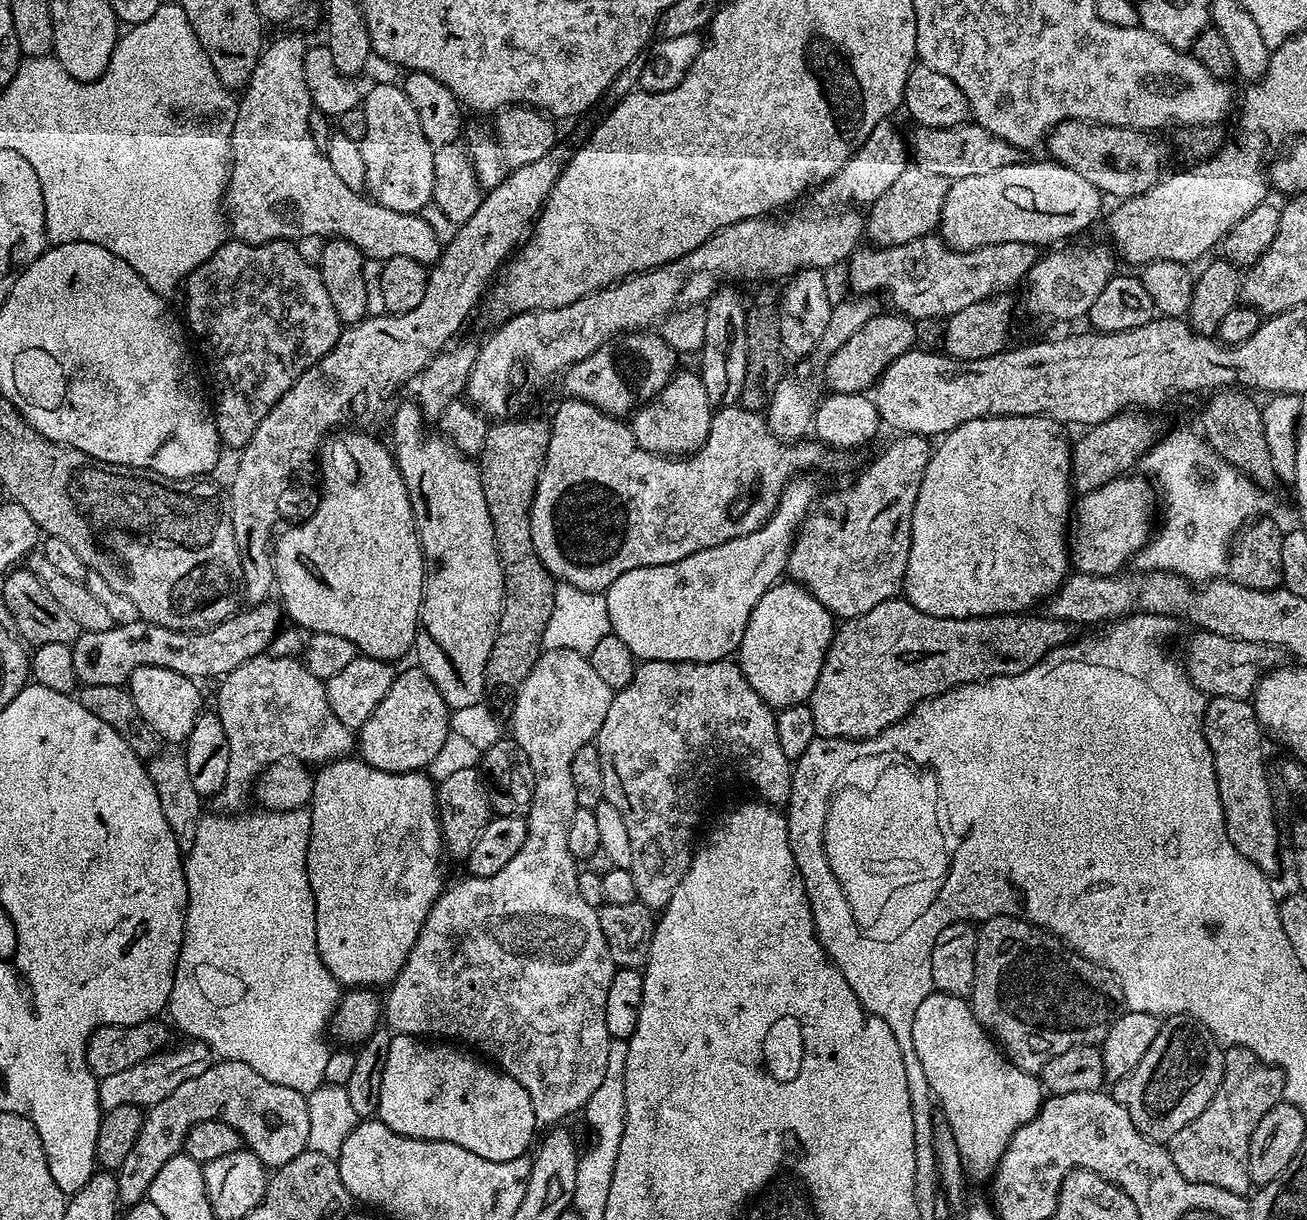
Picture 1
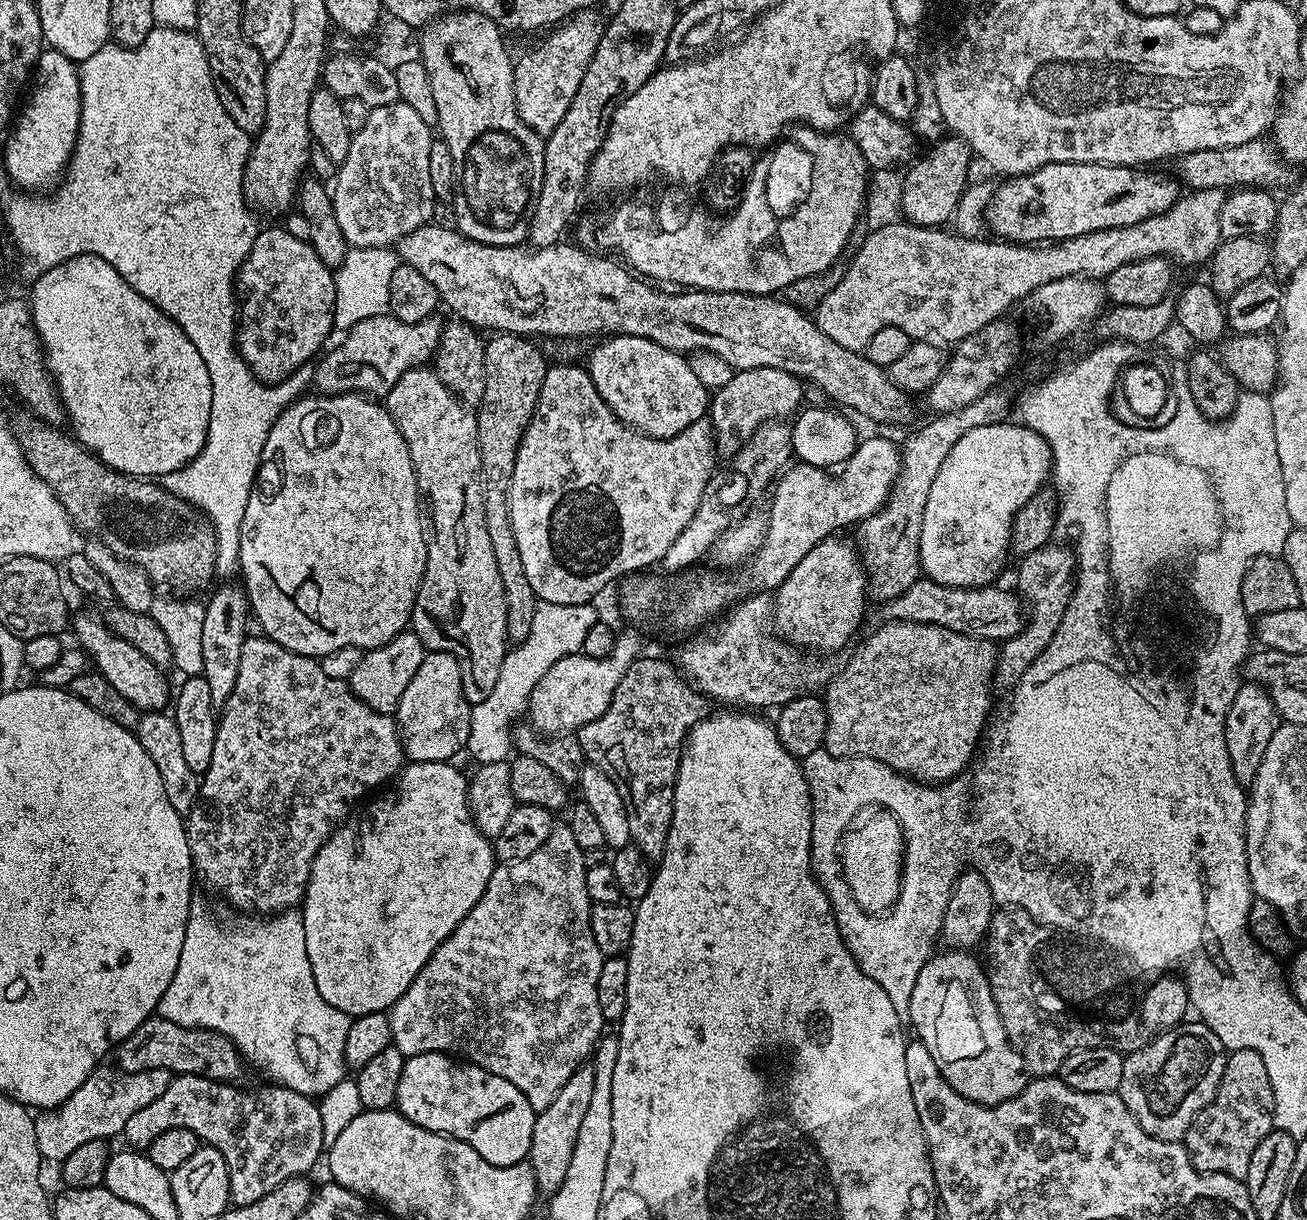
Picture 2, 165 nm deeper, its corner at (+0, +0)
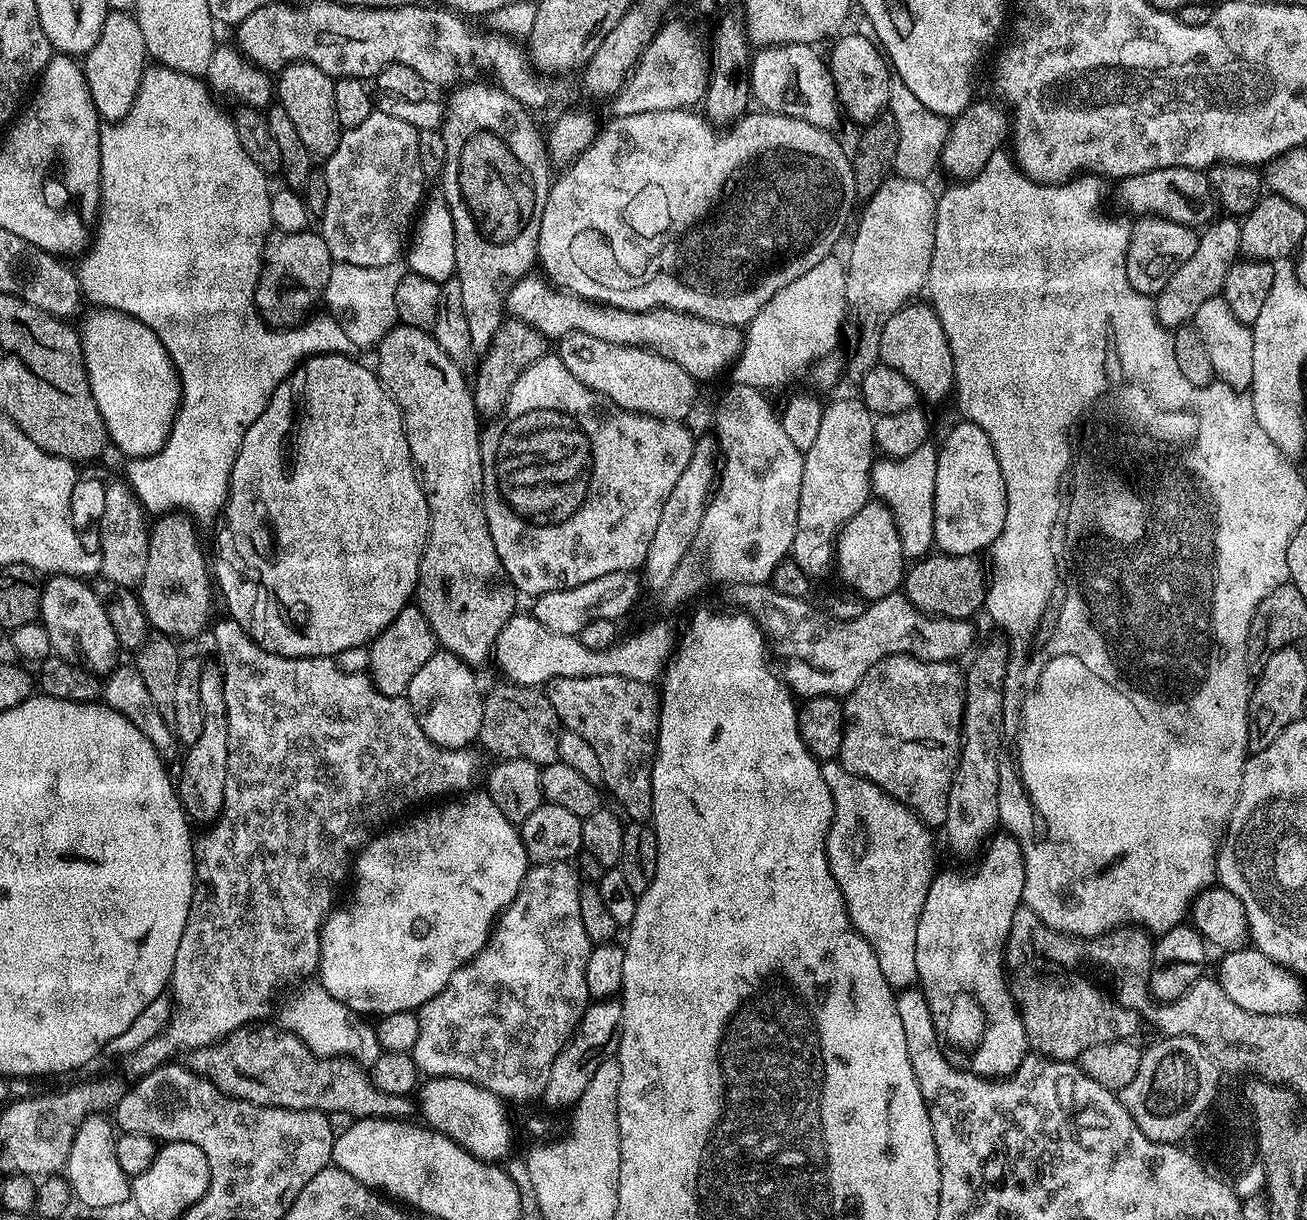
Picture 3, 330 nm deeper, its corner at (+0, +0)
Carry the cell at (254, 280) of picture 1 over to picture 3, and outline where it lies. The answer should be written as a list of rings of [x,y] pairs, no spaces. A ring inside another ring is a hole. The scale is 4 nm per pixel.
[[[273,231],[264,241],[264,263],[260,265],[260,277],[256,283],[256,308],[265,324],[277,330],[303,324],[313,311],[311,308],[316,300],[318,304],[323,297],[333,263],[330,250],[319,231]]]

